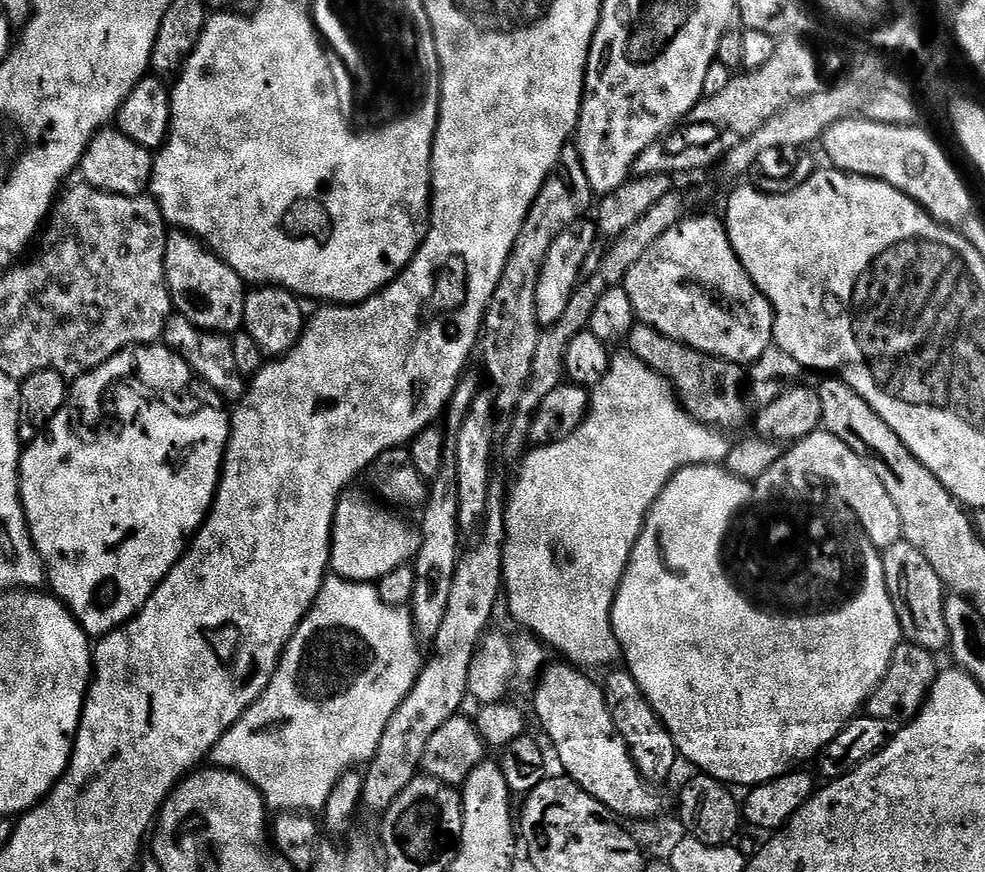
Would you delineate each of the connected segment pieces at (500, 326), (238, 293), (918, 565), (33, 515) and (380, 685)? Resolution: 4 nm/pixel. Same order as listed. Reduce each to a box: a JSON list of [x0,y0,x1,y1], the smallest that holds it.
[[483,146,594,413],[164,231,246,334],[882,538,949,654],[20,343,230,638],[210,574,422,814]]

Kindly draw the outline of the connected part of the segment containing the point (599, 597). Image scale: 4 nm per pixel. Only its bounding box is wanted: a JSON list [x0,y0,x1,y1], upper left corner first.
[504,351,730,670]

